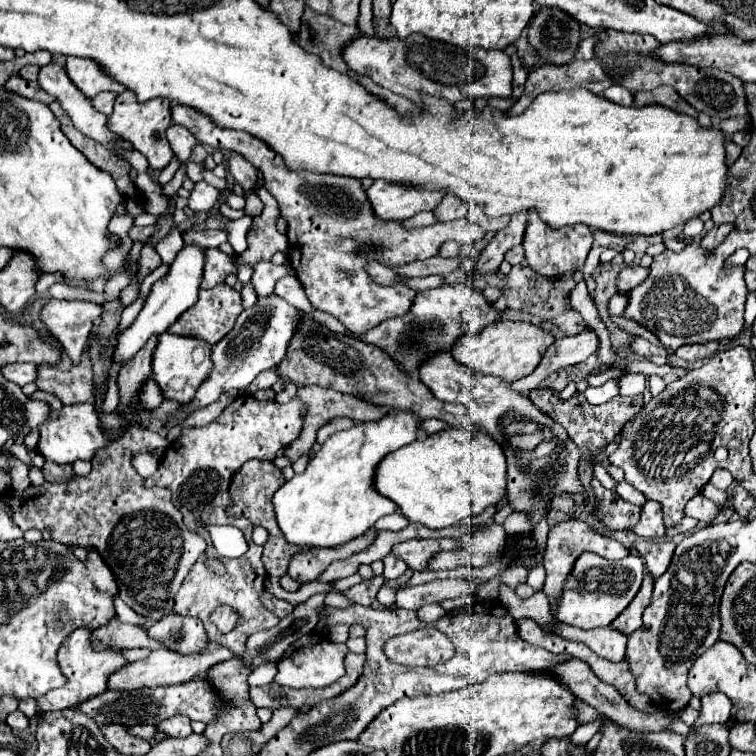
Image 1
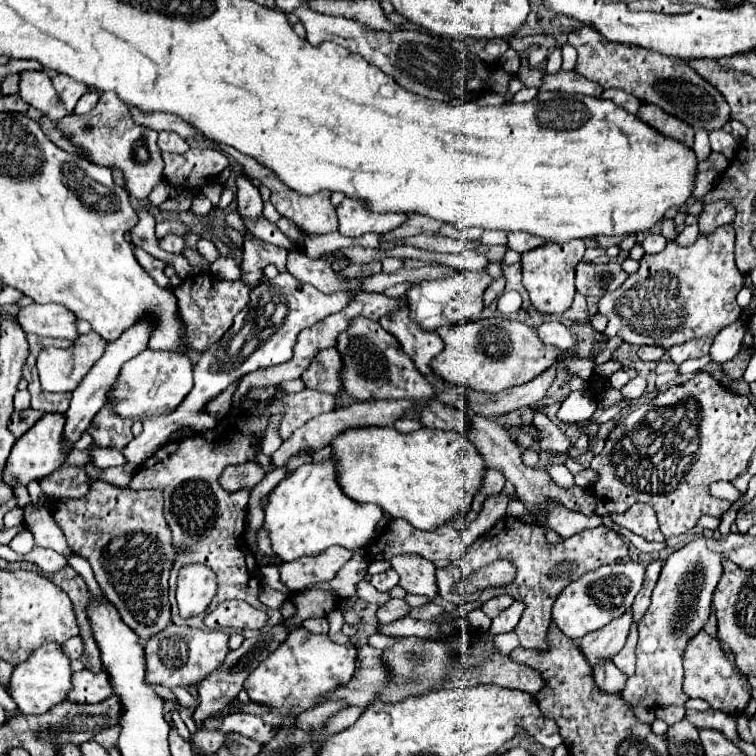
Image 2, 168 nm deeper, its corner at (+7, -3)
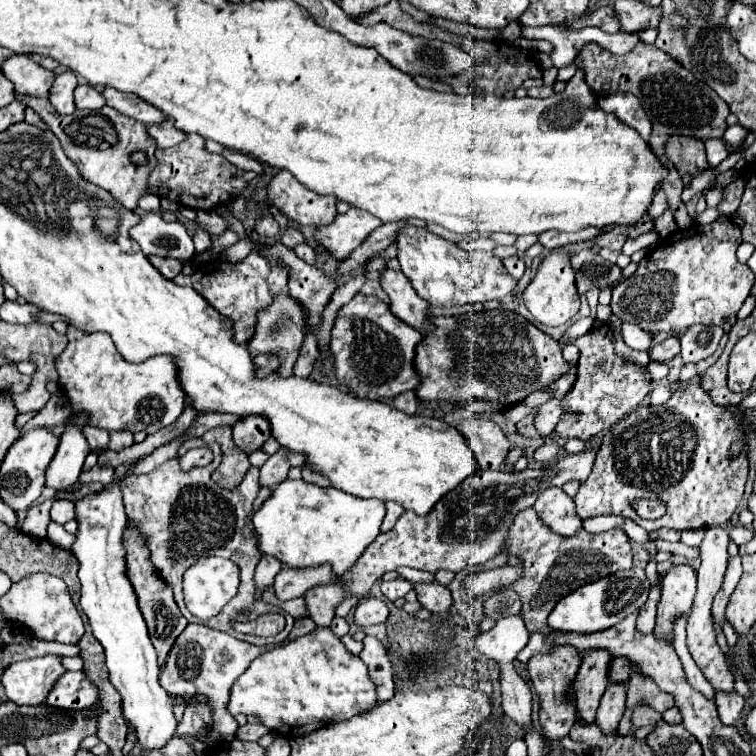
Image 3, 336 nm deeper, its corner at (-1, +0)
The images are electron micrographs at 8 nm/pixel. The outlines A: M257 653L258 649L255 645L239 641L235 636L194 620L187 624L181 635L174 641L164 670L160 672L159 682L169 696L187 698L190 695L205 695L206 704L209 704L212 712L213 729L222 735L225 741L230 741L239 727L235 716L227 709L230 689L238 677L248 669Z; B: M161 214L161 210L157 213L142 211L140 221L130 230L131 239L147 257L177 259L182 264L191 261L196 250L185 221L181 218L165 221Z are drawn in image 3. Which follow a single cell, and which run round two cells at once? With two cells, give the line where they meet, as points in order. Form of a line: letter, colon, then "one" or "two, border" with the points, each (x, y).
A: one
B: one

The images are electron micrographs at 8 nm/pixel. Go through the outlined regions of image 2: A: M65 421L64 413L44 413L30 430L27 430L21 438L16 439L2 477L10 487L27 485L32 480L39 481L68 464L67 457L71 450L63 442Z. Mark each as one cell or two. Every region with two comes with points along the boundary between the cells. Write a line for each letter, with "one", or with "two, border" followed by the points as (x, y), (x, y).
A: one

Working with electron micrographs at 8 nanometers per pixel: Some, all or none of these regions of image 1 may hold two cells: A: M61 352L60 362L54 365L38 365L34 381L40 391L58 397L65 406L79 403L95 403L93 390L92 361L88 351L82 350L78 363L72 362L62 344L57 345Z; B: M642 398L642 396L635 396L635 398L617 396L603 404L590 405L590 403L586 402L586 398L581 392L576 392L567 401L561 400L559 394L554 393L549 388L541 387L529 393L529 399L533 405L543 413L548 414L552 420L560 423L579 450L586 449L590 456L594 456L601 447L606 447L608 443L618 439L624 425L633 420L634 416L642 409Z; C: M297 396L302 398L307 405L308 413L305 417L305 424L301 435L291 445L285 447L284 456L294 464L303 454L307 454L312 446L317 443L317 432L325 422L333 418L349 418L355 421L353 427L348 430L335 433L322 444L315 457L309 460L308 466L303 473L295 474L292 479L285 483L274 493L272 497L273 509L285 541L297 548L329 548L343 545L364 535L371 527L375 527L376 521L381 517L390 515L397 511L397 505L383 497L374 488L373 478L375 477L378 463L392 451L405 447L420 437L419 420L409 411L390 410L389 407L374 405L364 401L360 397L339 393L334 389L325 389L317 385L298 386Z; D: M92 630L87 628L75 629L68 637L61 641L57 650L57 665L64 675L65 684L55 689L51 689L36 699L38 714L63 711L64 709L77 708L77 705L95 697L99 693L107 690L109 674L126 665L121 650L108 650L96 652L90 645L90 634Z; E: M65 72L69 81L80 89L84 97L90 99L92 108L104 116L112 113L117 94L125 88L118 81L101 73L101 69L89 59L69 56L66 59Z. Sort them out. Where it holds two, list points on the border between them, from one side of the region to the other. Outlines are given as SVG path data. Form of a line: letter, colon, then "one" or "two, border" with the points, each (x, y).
A: one
B: one
C: two, border (390, 411), (378, 419), (355, 422)
D: one
E: two, border (117, 93), (103, 90), (89, 98)

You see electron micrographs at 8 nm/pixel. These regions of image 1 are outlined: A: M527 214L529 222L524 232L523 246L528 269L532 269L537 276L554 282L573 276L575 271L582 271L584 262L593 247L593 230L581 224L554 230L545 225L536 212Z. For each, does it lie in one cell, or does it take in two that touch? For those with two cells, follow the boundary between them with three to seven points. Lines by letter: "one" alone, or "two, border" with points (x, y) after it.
A: one

